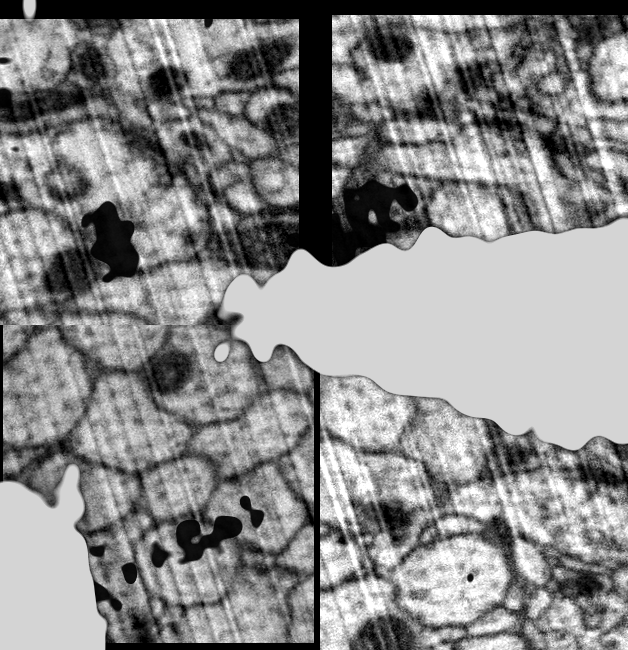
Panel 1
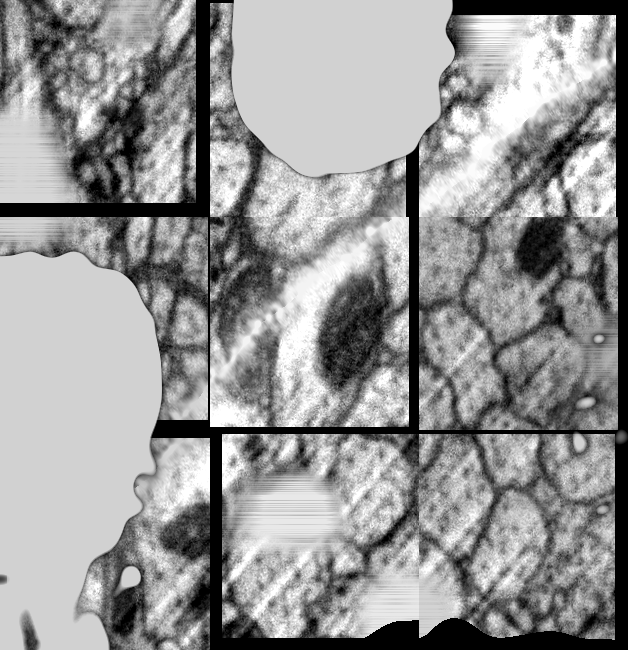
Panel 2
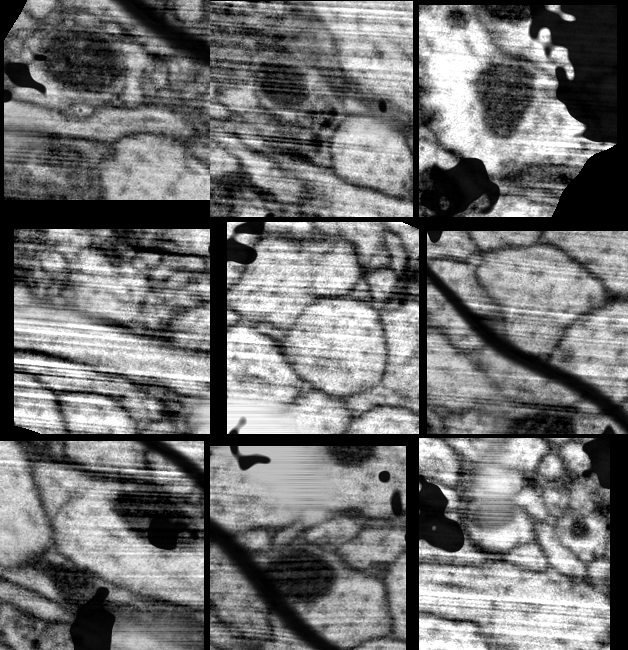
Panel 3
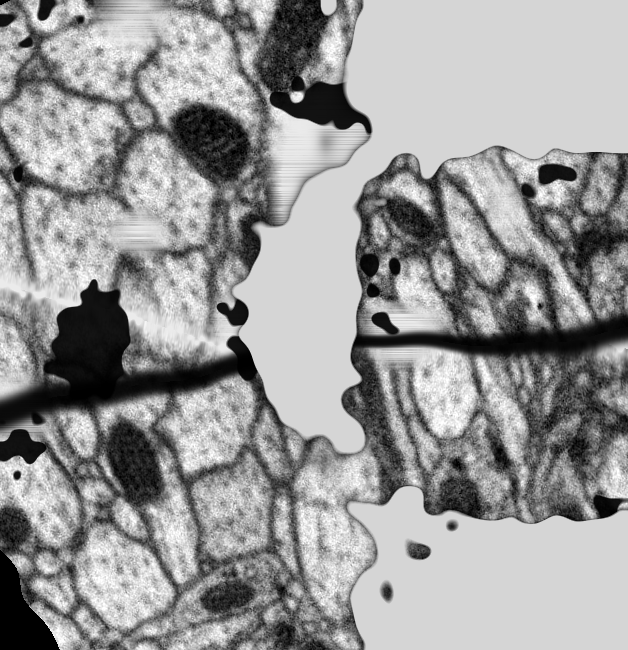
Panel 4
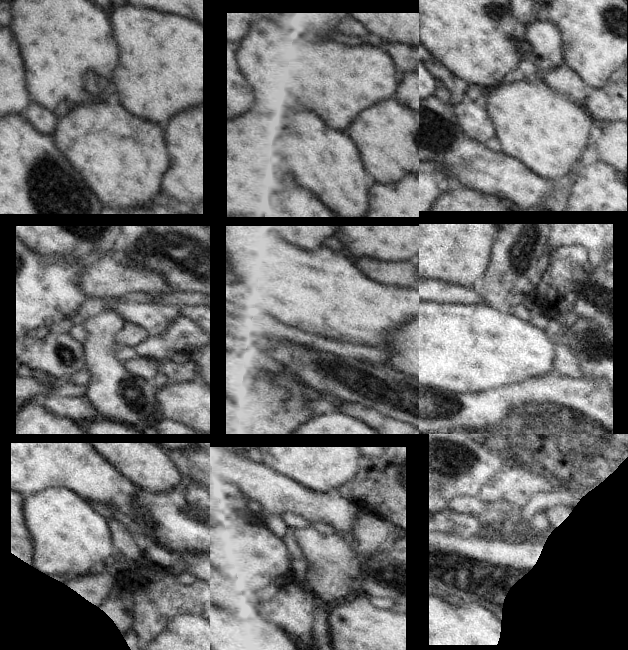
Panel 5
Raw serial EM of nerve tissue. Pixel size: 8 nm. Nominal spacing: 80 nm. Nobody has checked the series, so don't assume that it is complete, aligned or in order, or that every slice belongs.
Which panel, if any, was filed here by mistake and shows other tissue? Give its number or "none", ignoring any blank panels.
none

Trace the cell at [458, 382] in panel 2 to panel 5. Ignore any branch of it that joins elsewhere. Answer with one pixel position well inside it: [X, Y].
[326, 162]

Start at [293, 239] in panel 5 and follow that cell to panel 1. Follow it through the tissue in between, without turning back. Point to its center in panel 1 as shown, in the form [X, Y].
[280, 370]

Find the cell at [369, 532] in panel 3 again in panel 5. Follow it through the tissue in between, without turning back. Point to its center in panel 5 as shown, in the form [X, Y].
[418, 92]

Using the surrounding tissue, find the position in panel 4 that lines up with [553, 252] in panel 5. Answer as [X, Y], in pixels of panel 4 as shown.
[237, 624]

